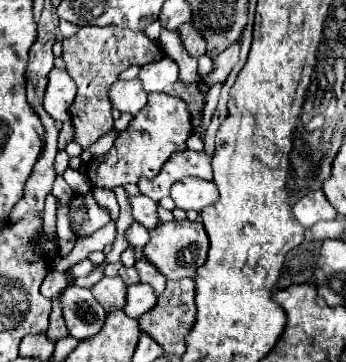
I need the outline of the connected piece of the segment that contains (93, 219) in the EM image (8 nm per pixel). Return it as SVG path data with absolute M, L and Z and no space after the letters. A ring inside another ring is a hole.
M87 194L87 196L75 196L73 202L71 202L71 206L73 206L73 208L75 208L75 206L85 206L85 208L87 208L87 214L89 214L87 220L83 222L81 230L79 230L79 236L81 236L81 238L91 236L95 230L103 228L103 226L109 222L109 212L103 210L103 208L93 200L91 194Z

